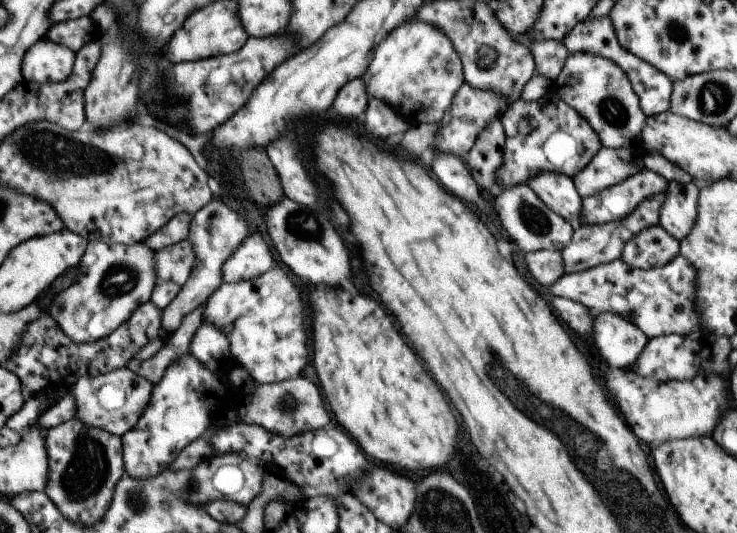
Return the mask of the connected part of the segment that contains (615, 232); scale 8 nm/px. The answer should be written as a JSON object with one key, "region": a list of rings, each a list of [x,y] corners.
{"region":[[[665,192],[641,200],[629,214],[619,220],[591,226],[585,226],[585,224],[575,225],[569,244],[560,250],[565,273],[581,272],[619,259],[624,242],[633,238],[635,234],[639,234],[640,230],[658,225],[659,208],[661,208],[663,200],[665,200]]]}

